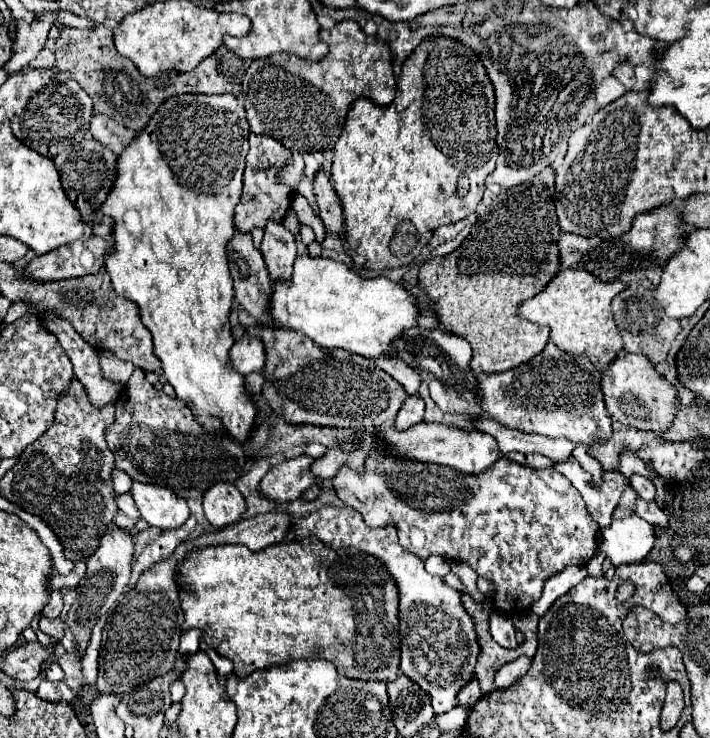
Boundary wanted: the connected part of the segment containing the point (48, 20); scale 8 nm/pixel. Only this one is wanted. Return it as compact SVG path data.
M51 11L43 13L42 17L36 18L32 23L27 23L25 19L15 21L15 37L13 37L13 57L7 63L7 69L11 73L23 69L29 65L39 54L48 37L52 24L65 25L72 28L90 29L95 28L95 23L85 17L79 17L69 11Z

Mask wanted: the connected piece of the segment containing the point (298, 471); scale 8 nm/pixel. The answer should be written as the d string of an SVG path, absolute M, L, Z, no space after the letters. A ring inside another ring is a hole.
M299 455L291 461L285 461L269 469L269 473L259 483L261 497L285 505L299 499L311 485L321 485L321 481L315 479L309 471L311 463L313 457Z

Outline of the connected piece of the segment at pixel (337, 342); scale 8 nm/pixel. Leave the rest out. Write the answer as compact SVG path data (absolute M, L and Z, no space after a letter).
M301 255L295 259L293 275L287 281L271 281L271 299L269 299L269 315L275 325L293 329L321 347L341 347L351 353L359 353L365 357L379 357L389 351L389 345L395 337L403 333L403 329L417 325L417 303L403 289L403 285L389 281L387 277L365 279L353 273L347 265L327 259L327 257L309 257Z

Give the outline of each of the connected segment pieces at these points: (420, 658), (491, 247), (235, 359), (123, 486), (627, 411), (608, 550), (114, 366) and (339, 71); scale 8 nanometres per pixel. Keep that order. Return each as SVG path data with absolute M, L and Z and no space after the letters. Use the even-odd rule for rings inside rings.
M323 505L309 515L301 517L291 527L291 537L301 541L309 535L319 537L325 545L355 547L367 555L375 555L385 567L387 573L395 579L399 589L399 635L401 635L401 671L409 675L423 691L431 695L435 713L445 713L455 707L457 691L473 677L475 661L479 655L479 643L475 637L473 619L465 613L461 605L459 591L447 587L441 577L429 575L423 567L423 561L405 551L397 541L395 527L371 529L363 523L363 517L353 507L335 507Z
M489 205L487 217L479 217L473 225L469 237L449 255L433 257L419 271L419 283L433 303L433 311L437 315L439 325L447 333L455 333L467 339L473 347L471 371L473 373L503 373L507 369L515 369L517 365L533 359L543 351L549 341L549 327L539 327L529 321L517 317L517 305L525 299L537 295L547 281L559 271L559 265L533 265L531 259L521 257L521 243L511 243L511 239L501 239L501 213L497 205Z
M243 335L229 351L229 367L239 375L247 377L253 371L259 371L265 363L263 343L257 337Z
M117 467L113 469L111 473L111 479L113 479L113 485L115 485L115 491L117 493L127 493L129 487L131 487L131 477L125 473L125 471L119 471Z
M637 353L617 355L617 359L611 361L607 369L601 371L601 391L607 413L625 427L663 433L665 429L671 427L675 419L677 391L653 369L651 361L645 355Z
M633 513L624 519L613 519L609 527L601 529L599 551L603 551L617 567L623 563L641 561L654 543L654 527Z
M99 351L99 367L103 369L107 379L117 381L117 383L127 383L131 373L133 373L133 369L135 369L133 363L121 361L119 357L115 357L109 351Z
M351 19L339 21L329 31L321 29L319 37L329 45L329 53L321 61L273 53L271 57L251 61L241 79L251 131L271 135L291 151L333 149L347 109L357 97L367 97L379 105L389 105L395 97L391 51L379 39L367 37L359 23Z

